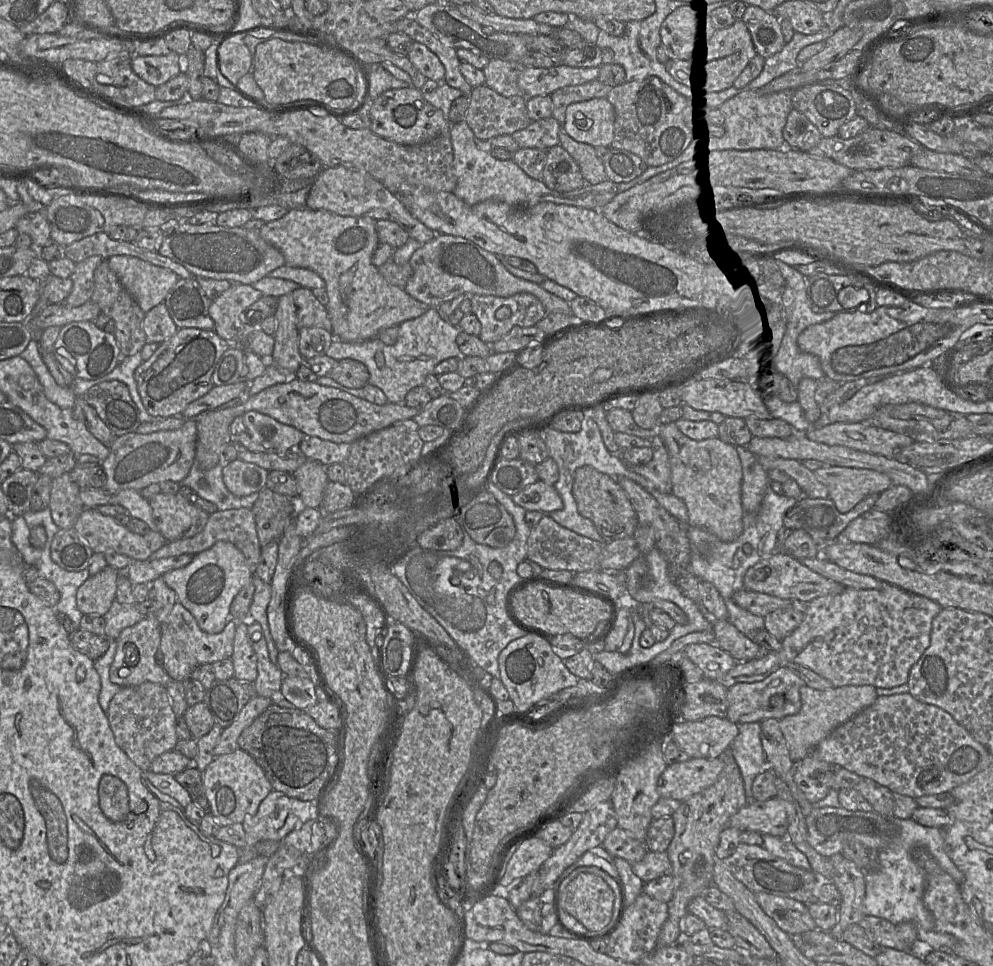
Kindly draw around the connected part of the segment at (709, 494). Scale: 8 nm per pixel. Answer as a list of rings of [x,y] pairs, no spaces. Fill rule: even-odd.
[[[674,422],[659,425],[657,435],[662,439],[668,452],[672,494],[685,503],[689,525],[705,529],[724,542],[736,540],[743,532],[743,516],[745,514],[741,499],[743,472],[736,446],[724,442],[718,436],[693,440],[683,434]]]

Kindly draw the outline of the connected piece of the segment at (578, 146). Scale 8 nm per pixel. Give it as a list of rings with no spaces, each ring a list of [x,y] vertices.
[[[561,128],[560,145],[574,158],[587,184],[595,185],[608,180],[603,161],[594,146],[581,143],[569,136]]]

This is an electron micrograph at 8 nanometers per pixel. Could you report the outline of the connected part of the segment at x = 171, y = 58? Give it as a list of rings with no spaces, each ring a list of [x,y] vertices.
[[[175,52],[168,55],[132,55],[132,70],[145,82],[157,87],[184,72],[182,57]]]

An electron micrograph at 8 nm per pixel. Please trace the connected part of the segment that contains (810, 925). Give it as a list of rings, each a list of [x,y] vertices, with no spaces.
[[[764,892],[755,893],[755,898],[762,910],[787,934],[794,935],[817,929],[807,904]]]

